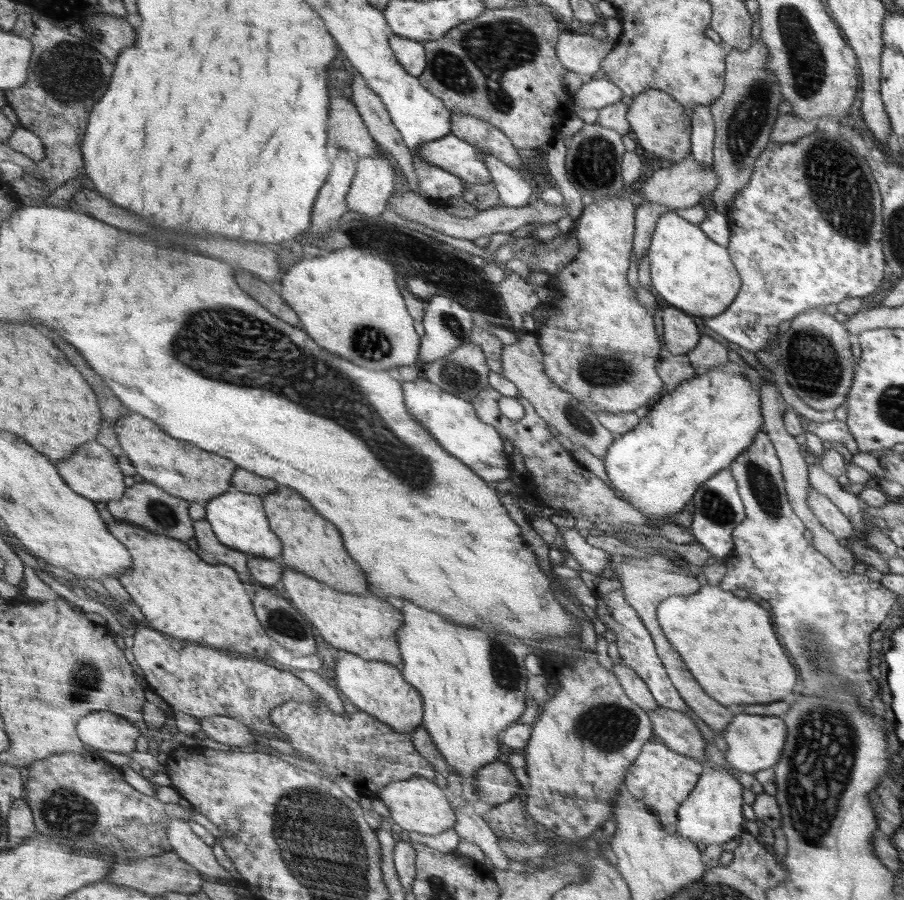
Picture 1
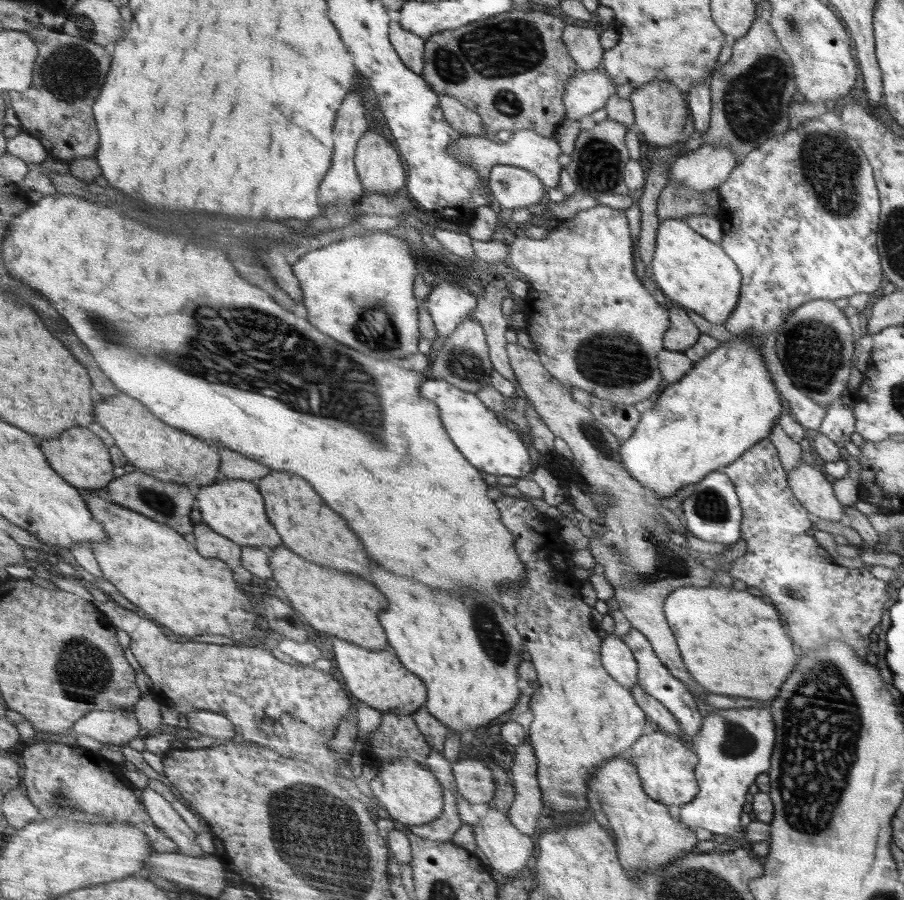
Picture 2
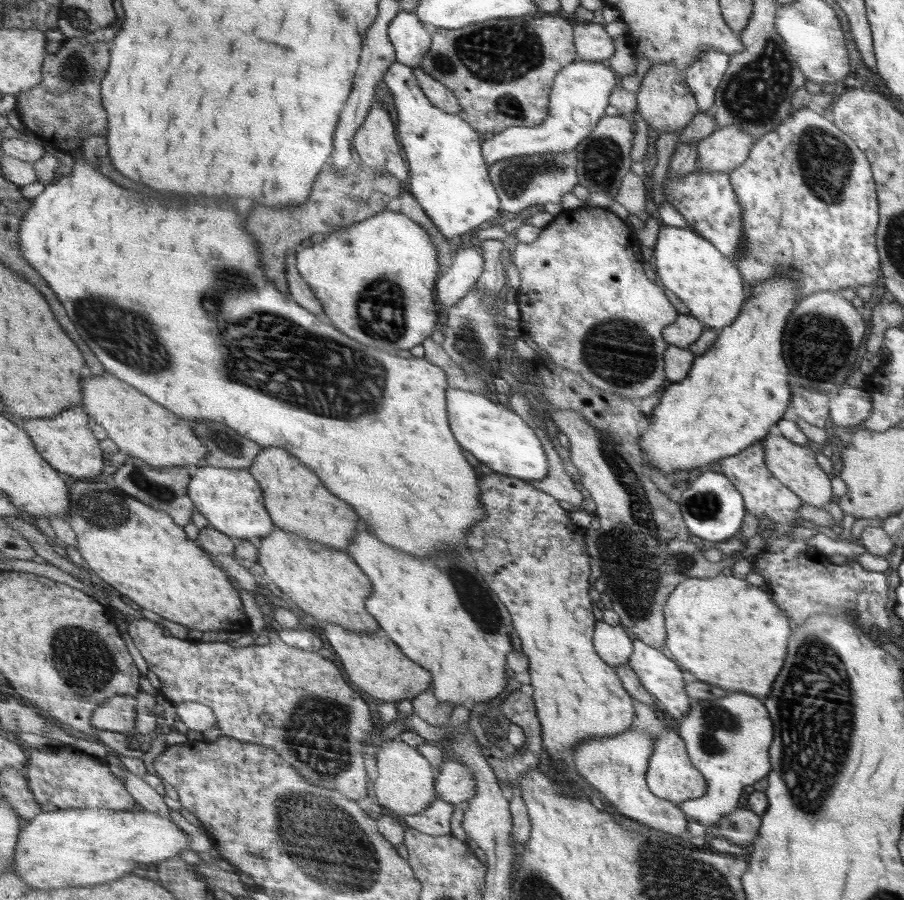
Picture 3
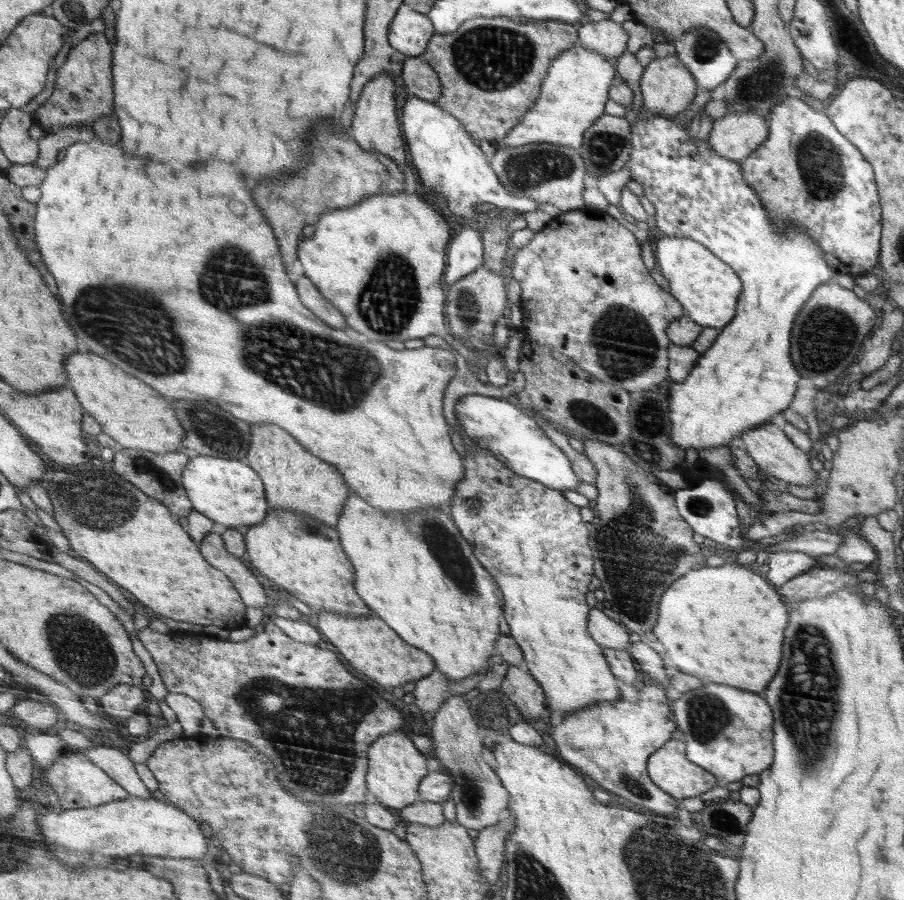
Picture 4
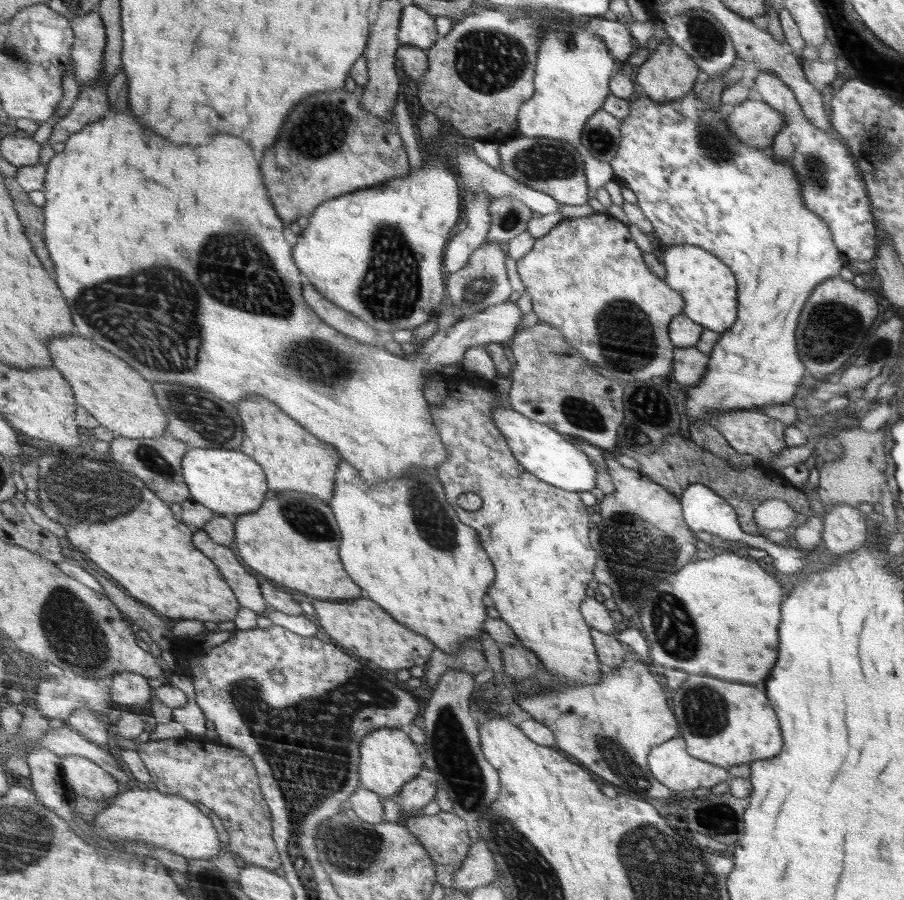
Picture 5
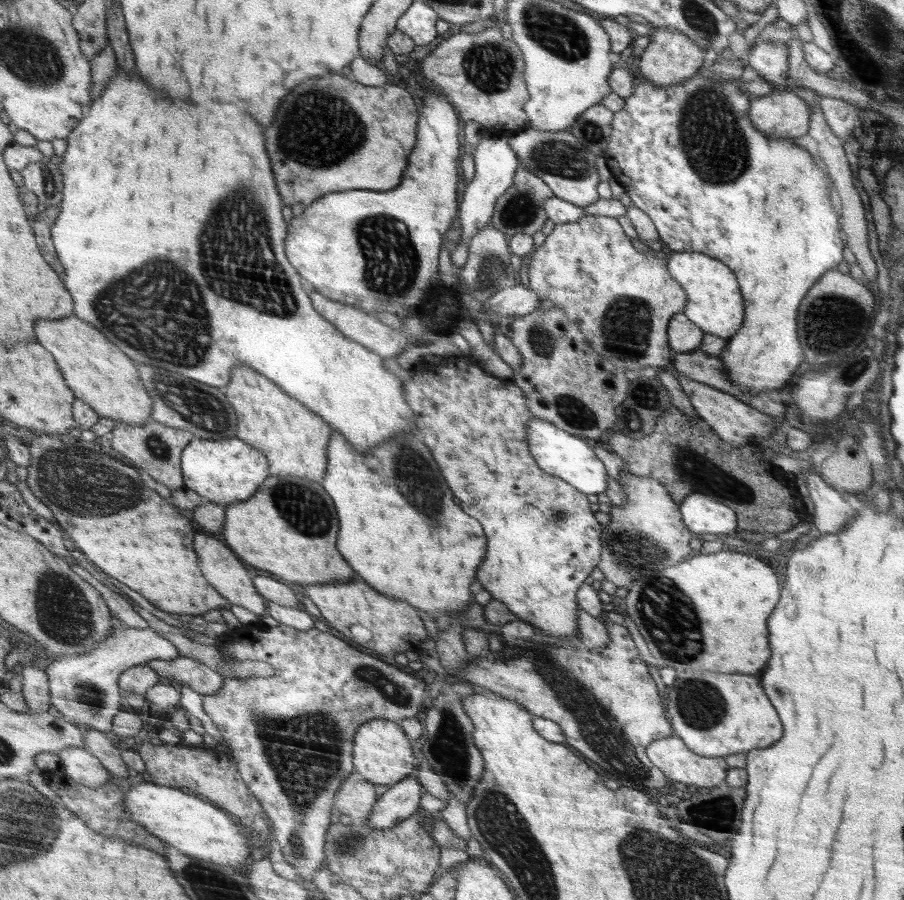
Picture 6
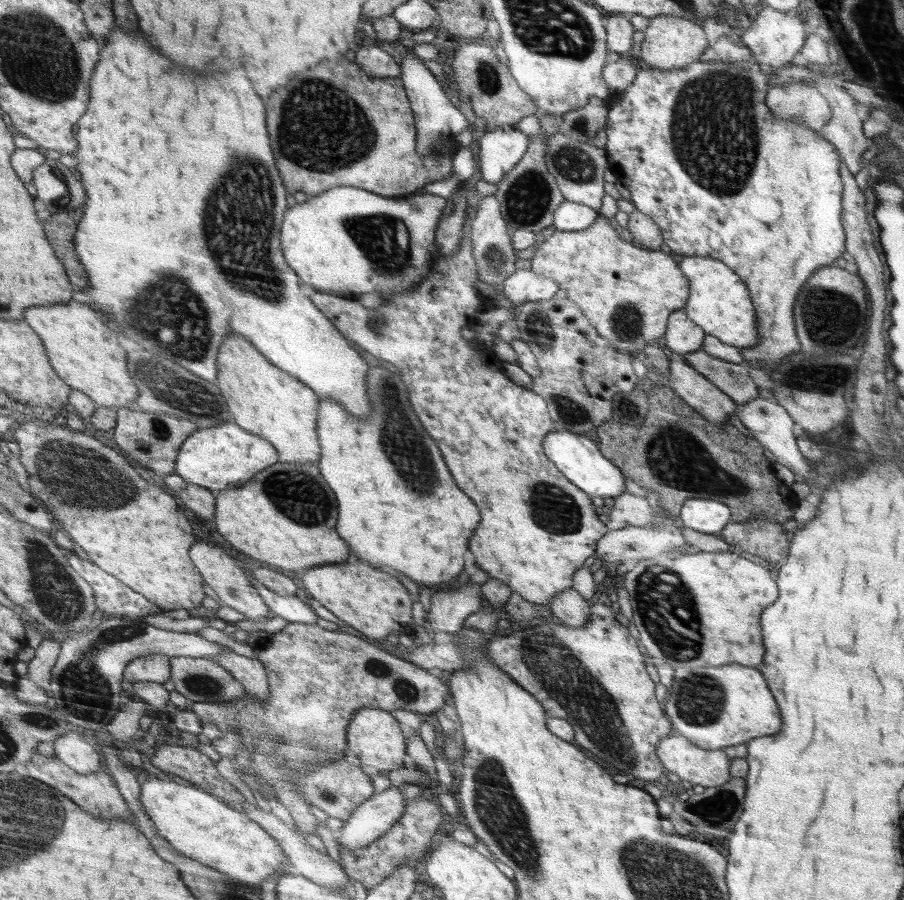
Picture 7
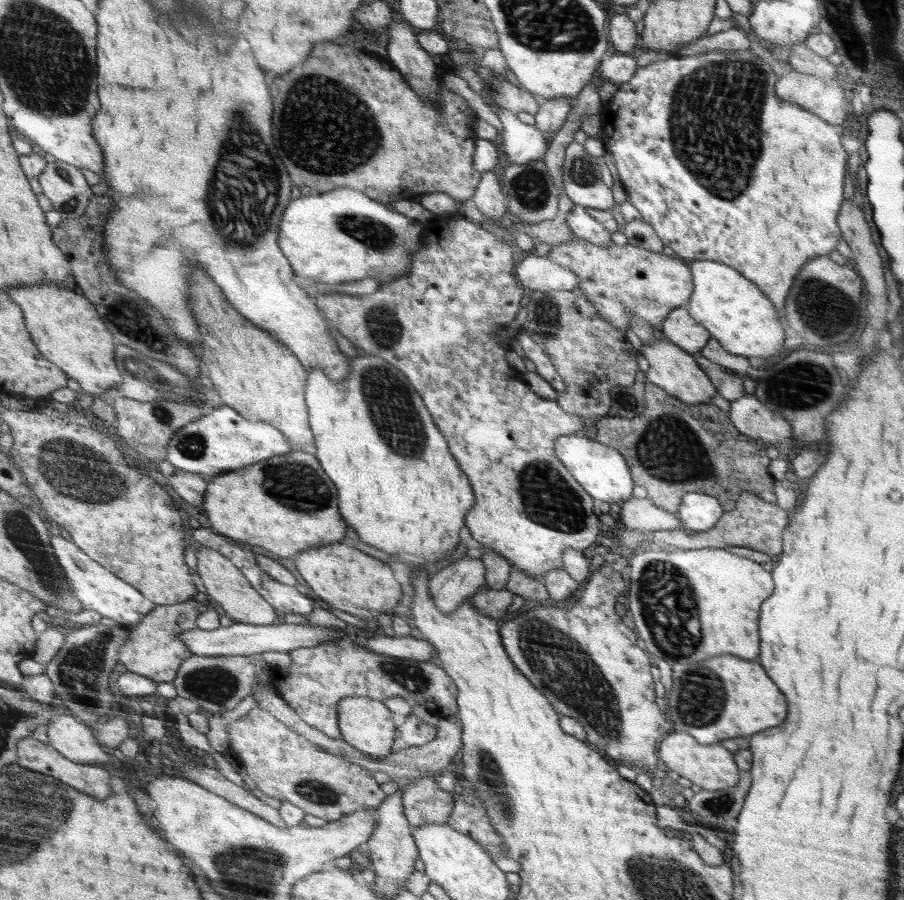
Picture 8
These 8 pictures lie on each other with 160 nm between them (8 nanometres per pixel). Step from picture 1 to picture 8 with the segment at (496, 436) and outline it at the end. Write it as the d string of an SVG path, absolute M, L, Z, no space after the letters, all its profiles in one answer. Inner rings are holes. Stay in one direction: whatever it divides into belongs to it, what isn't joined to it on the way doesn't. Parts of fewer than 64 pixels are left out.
M576 433L561 436L556 441L555 452L559 456L559 460L582 487L592 495L593 499L601 503L622 503L632 496L635 482L632 482L631 467L619 450L602 446L602 444L598 444L590 438L578 436Z

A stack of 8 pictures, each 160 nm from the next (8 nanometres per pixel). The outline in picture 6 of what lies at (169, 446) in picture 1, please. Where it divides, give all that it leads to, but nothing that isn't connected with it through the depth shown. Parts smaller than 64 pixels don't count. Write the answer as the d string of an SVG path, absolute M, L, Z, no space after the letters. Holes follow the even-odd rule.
M72 316L60 322L42 320L36 326L36 332L38 341L59 361L77 399L90 404L101 418L112 418L136 427L142 427L146 421L153 419L155 401L136 368L136 362L110 342L99 328Z

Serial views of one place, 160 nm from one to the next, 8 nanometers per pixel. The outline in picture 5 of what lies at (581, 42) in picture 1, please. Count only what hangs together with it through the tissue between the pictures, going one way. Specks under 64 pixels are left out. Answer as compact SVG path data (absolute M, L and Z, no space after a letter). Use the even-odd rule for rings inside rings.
M596 16L589 18L587 24L582 27L586 28L588 32L595 32L598 36L602 36L608 50L618 60L626 61L632 54L634 46L632 46L631 32L626 22Z

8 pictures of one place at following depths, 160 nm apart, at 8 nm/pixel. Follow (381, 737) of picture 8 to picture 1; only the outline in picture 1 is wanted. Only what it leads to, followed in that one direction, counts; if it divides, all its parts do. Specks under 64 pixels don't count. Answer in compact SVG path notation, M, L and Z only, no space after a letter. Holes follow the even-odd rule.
M414 776L408 780L391 782L379 792L378 800L388 807L392 820L398 826L404 830L419 832L420 836L425 835L428 839L453 828L456 824L457 816L454 816L452 806L444 798L442 790L436 788L434 781L428 780L427 777Z

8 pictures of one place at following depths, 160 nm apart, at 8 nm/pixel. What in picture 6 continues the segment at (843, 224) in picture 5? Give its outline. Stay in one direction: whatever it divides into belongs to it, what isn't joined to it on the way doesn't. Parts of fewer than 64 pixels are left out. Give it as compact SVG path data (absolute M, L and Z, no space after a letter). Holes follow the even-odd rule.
M758 39L748 54L746 65L752 66L760 78L765 78L773 90L787 90L791 50L786 42L772 42Z

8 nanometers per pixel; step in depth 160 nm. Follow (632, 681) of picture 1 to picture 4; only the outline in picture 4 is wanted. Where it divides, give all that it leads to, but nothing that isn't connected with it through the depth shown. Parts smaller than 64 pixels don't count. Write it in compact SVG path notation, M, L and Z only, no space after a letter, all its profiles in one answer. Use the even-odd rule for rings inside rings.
M595 606L591 610L587 628L591 636L604 648L625 649L629 644L629 631L624 625L615 622L602 612L602 607Z

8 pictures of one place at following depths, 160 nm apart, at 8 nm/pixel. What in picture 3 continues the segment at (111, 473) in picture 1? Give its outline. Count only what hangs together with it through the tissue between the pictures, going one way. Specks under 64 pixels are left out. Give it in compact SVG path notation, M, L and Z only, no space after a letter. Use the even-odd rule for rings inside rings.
M85 406L70 408L64 414L50 420L28 420L28 426L24 426L30 436L34 438L37 449L43 454L44 459L54 468L69 479L85 480L98 478L104 472L104 466L108 464L109 457L104 455L101 441L91 428L91 416Z

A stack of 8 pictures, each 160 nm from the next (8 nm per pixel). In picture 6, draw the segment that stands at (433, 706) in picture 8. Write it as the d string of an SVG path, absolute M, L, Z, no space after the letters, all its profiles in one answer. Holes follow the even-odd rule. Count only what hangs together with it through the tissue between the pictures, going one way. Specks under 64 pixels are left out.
M282 625L278 627L268 627L264 632L248 632L248 636L244 638L236 638L226 646L222 646L221 651L227 656L233 656L238 658L238 661L262 661L266 664L270 664L270 667L275 670L275 675L270 678L232 678L223 677L223 685L214 694L207 694L204 696L204 709L205 712L212 718L214 724L218 727L220 734L224 738L224 744L231 748L231 754L234 760L238 764L240 776L247 783L248 788L255 793L255 797L263 805L263 809L267 813L267 816L271 819L271 826L274 829L274 838L280 845L280 850L286 859L286 862L296 870L298 876L300 876L300 882L304 881L304 884L312 884L312 877L318 873L320 866L324 865L326 860L326 836L327 831L330 830L332 822L335 821L334 815L331 812L331 808L335 804L335 796L339 792L339 788L345 782L345 780L354 772L352 768L352 742L355 742L356 731L363 724L370 722L374 719L383 718L384 720L395 720L397 723L401 720L416 717L416 712L420 710L422 706L422 698L424 698L424 682L422 678L418 676L412 676L412 674L406 674L378 658L372 658L368 654L362 654L354 648L350 648L346 642L334 638L334 635L329 633L323 633L316 628L312 628L310 631L300 630L289 627L288 625Z

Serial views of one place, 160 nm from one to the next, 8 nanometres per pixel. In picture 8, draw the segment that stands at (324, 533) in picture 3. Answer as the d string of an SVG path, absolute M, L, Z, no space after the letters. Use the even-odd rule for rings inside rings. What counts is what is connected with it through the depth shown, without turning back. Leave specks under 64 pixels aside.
M198 270L192 280L192 306L206 340L204 360L208 362L208 376L218 390L221 403L236 408L236 412L248 421L276 426L291 442L294 451L304 449L314 439L306 402L306 369L278 336L273 336L259 325L254 326L238 309L232 308L206 272Z

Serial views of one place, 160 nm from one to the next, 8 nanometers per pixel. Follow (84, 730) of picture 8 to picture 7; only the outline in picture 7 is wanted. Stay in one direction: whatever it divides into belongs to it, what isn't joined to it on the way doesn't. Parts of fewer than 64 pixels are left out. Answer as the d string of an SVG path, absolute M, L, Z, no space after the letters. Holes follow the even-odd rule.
M70 731L54 743L57 756L80 774L92 774L101 770L103 753L96 745L86 742L80 732Z

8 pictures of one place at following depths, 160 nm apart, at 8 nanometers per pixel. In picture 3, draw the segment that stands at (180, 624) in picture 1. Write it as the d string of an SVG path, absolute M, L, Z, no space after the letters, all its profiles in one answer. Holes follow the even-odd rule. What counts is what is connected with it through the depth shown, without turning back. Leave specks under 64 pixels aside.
M78 482L70 488L73 512L67 520L79 536L79 551L103 580L126 597L140 602L144 608L150 608L189 629L242 632L250 626L242 608L242 600L224 572L214 566L206 550L190 539L183 526L178 525L170 513L144 504L144 501L135 496L129 498L120 488L116 496L116 487L110 482L106 482L106 488L100 488L96 482Z

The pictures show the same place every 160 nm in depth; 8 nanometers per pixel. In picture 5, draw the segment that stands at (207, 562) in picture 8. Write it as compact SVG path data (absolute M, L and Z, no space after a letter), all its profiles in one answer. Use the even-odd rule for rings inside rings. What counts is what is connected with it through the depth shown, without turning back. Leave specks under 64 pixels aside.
M198 530L195 534L196 546L212 558L224 580L231 585L241 606L259 614L265 614L268 609L262 590L258 586L258 580L244 570L244 566L236 558L236 554L232 550L228 550L228 547L220 546L219 542L213 541L208 536L208 531Z

